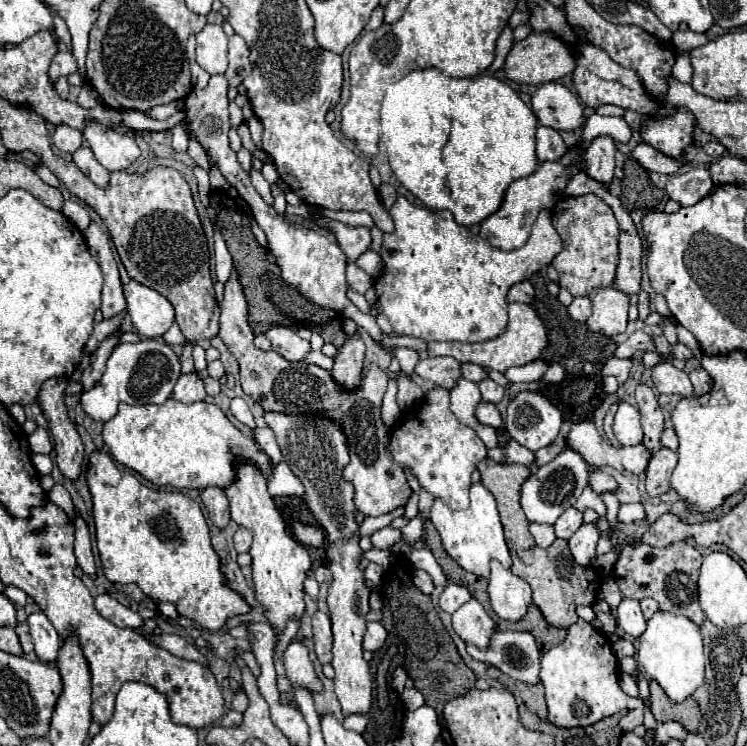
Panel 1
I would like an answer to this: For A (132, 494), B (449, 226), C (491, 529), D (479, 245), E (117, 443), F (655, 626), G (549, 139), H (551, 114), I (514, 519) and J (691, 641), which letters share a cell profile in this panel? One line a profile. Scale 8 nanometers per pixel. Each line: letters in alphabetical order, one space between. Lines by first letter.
A
B D
C
E
F J
G
H
I

